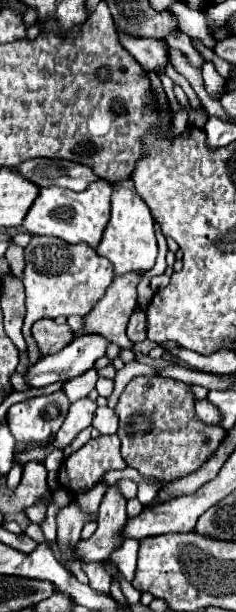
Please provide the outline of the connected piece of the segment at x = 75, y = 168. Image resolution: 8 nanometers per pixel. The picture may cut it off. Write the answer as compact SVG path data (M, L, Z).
M30 159L20 163L16 169L38 187L56 185L70 191L84 191L98 179L90 167L64 159Z

